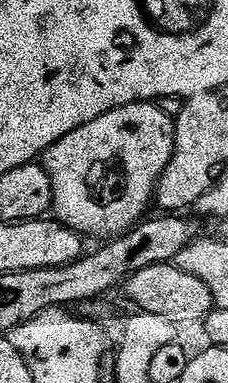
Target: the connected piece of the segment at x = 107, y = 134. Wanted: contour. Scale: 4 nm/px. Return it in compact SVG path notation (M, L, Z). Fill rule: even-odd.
M157 102L133 103L112 109L112 113L96 117L96 121L88 121L88 125L72 129L68 137L60 137L60 141L50 146L40 160L52 181L53 218L83 237L99 235L102 241L125 235L137 227L143 222L150 203L152 207L160 177L170 164L174 152L174 124L175 120L160 113Z

